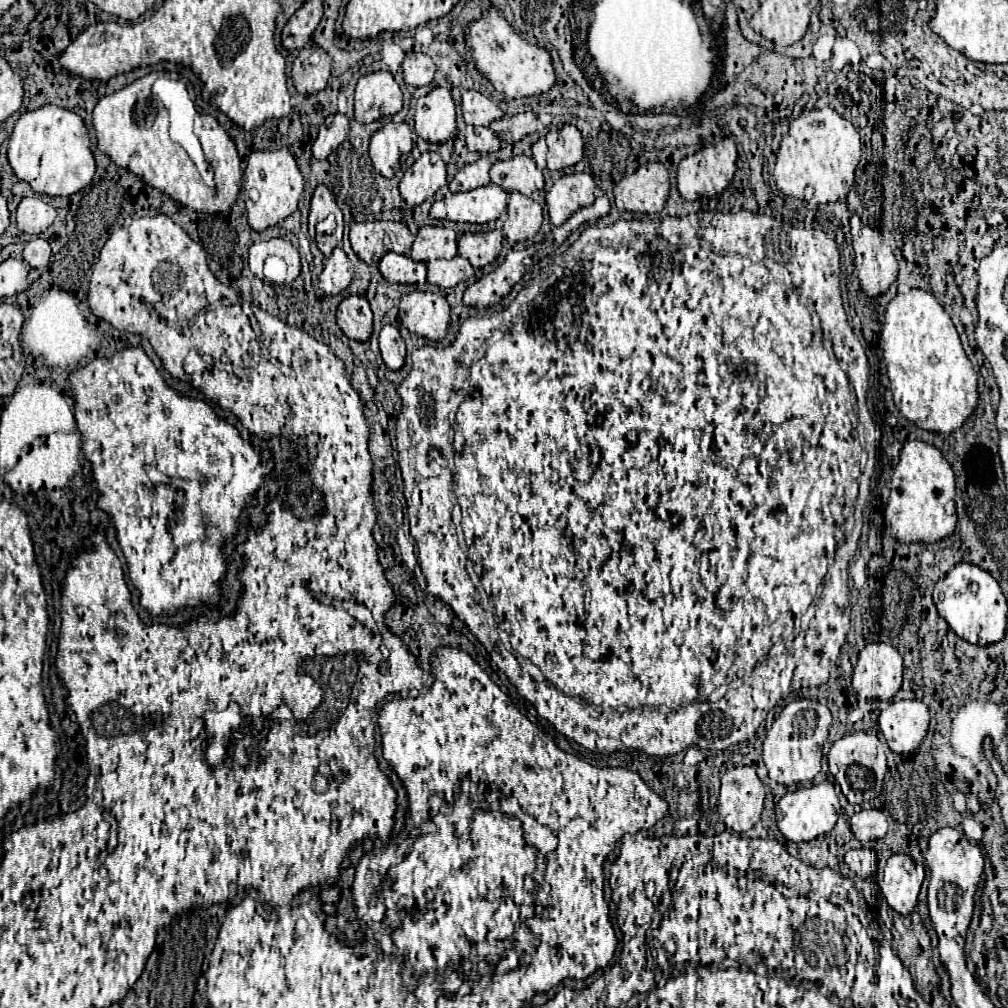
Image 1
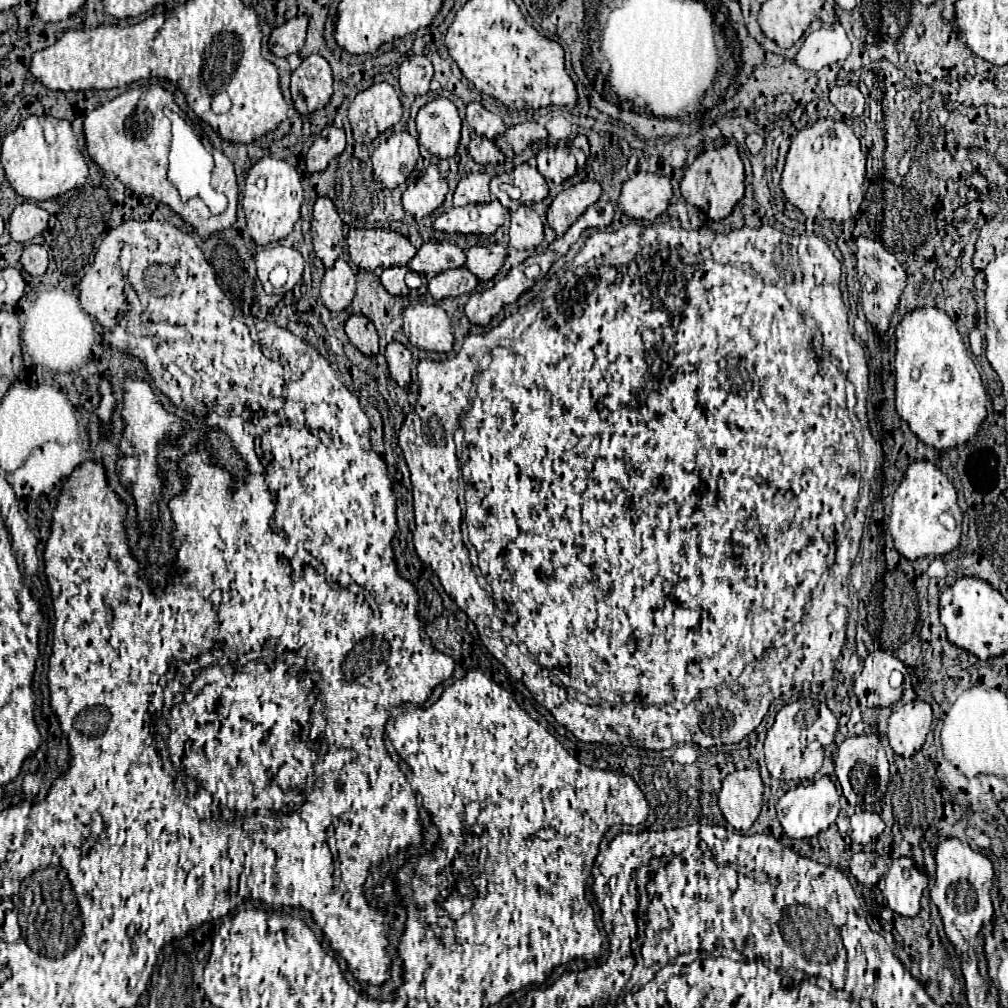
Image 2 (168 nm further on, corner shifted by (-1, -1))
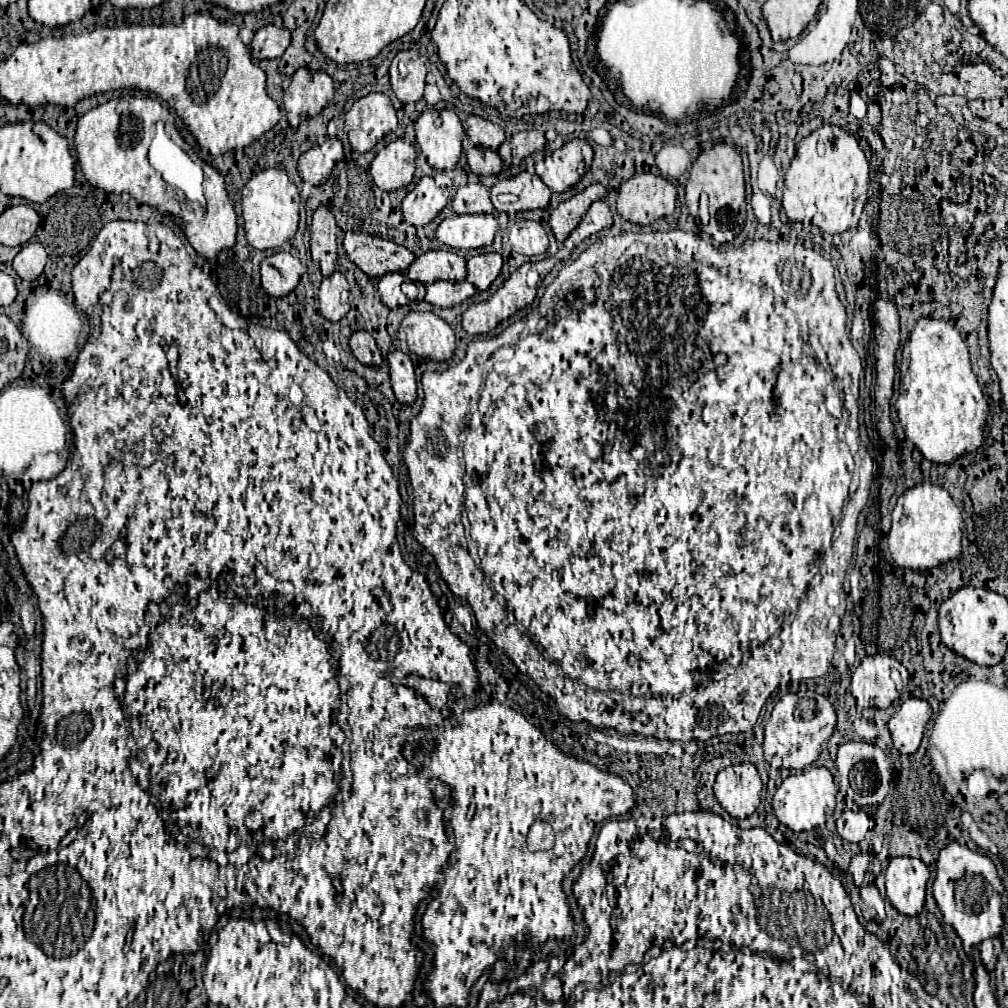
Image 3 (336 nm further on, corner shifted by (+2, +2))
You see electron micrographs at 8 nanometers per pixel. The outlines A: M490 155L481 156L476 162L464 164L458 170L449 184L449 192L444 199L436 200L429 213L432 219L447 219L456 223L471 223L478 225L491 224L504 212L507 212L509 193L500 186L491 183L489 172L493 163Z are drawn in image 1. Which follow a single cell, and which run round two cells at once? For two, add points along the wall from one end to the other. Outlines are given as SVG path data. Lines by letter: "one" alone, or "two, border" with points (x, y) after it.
A: two, border (491, 183), (458, 193), (449, 192)

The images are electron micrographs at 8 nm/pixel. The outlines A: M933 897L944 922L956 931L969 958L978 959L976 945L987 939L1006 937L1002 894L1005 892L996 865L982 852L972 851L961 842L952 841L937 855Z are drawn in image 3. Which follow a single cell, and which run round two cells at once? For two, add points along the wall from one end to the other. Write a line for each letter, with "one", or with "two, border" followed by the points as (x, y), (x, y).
A: one

